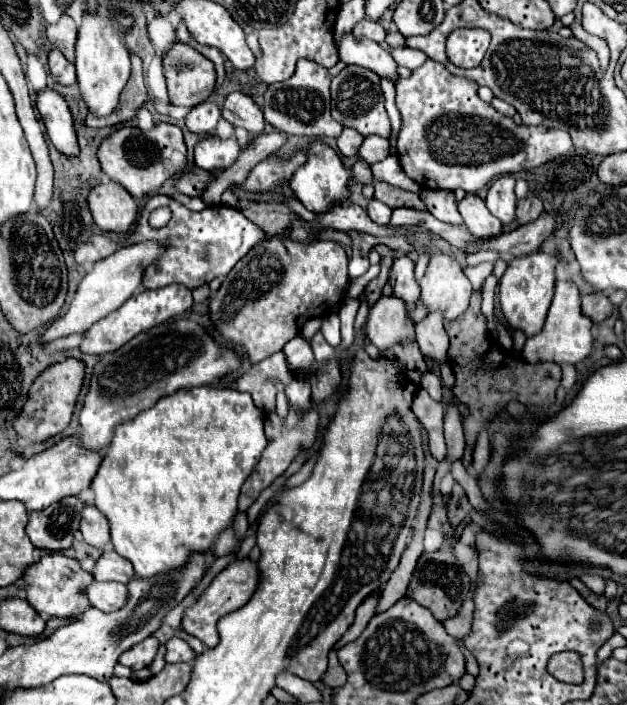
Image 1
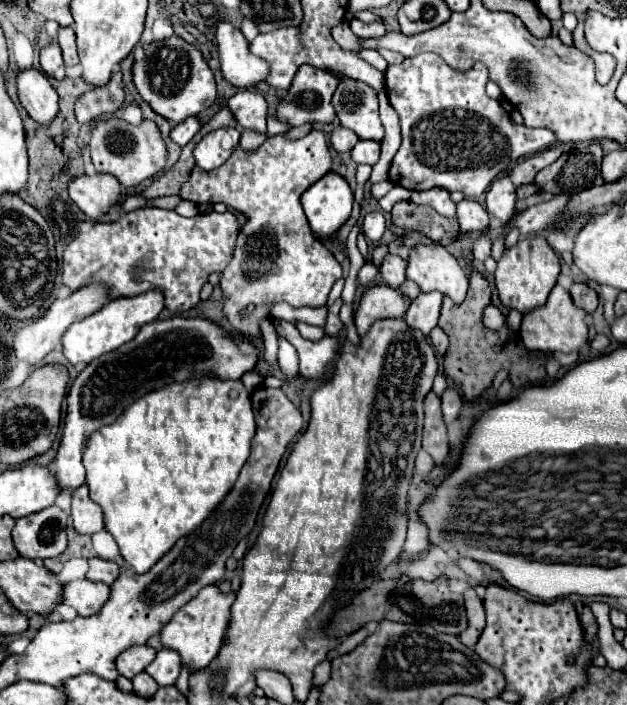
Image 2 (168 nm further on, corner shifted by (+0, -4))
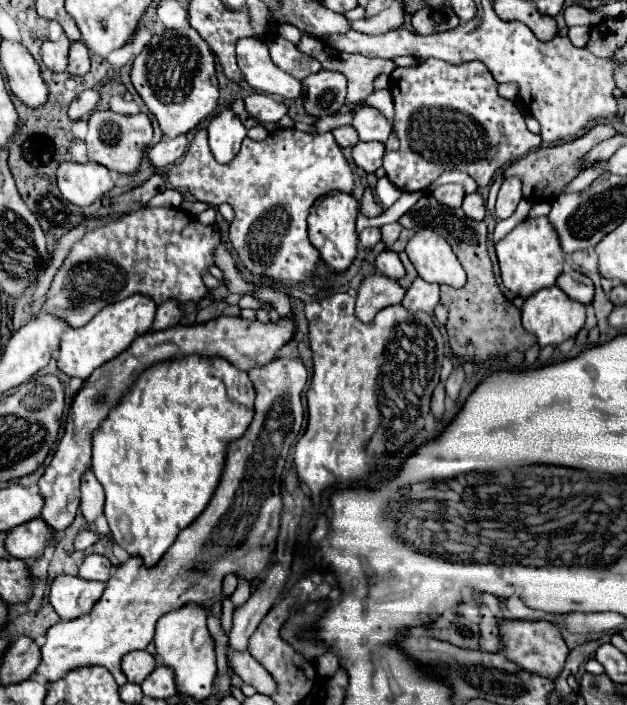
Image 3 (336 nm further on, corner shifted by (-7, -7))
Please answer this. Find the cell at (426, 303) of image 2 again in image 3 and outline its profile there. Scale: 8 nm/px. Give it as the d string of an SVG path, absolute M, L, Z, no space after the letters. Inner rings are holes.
M420 277L412 283L402 301L402 305L408 307L408 311L424 311L426 315L434 315L438 303L440 303L440 287L436 283L426 283Z

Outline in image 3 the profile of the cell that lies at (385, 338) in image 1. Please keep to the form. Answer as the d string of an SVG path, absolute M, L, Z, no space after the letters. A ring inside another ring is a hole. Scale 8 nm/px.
M374 273L366 277L358 289L356 297L356 317L362 323L370 323L378 311L390 305L400 305L406 295L406 289L402 289L396 281Z

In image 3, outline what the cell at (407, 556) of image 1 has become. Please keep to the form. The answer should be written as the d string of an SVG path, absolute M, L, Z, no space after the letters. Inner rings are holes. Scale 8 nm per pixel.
M324 653L322 657L318 657L318 661L316 661L316 669L318 669L318 675L322 677L322 679L328 679L328 677L332 677L338 669L340 669L340 665L342 665L342 661L340 661L340 657L336 655L336 653Z

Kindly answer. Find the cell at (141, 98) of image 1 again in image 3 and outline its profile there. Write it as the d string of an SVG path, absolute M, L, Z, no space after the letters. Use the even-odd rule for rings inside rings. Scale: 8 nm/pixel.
M96 89L82 91L82 93L72 101L72 105L70 105L70 109L68 109L70 119L72 119L72 121L78 121L78 119L82 119L84 115L90 115L90 111L96 109L100 97L102 97L102 95L100 95L100 91L96 91Z

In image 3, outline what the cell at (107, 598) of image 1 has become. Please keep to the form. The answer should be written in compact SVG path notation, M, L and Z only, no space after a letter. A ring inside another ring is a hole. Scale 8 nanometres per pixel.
M60 575L52 581L50 603L62 619L76 619L88 615L94 603L104 593L106 583L86 581L72 575Z

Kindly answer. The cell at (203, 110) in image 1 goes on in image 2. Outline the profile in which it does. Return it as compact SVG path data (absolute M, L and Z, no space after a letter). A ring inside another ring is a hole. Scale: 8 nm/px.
M189 118L189 120L185 120L185 122L181 122L181 124L177 124L173 130L171 130L171 140L175 142L175 144L179 144L181 148L197 134L201 130L201 122L197 120L197 118Z

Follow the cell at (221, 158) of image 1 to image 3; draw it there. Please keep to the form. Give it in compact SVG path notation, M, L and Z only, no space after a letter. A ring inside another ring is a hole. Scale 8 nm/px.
M230 109L216 115L208 125L210 151L218 163L230 163L240 151L244 137L246 127Z

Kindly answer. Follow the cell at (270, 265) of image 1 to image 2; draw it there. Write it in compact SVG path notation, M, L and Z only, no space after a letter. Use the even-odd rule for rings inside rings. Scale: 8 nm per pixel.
M313 130L299 140L277 134L251 152L237 146L217 170L207 172L193 166L189 180L181 186L179 196L183 200L195 204L223 202L247 218L237 236L233 258L221 274L225 316L239 334L249 338L259 336L259 320L269 316L267 304L287 302L293 308L325 306L335 280L343 276L335 256L307 228L307 218L299 202L311 184L333 170L331 164L329 144L321 130ZM249 304L257 308L243 318L241 310Z

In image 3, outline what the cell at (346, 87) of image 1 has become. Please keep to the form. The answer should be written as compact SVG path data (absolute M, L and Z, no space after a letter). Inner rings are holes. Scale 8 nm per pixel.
M356 107L356 115L352 115L352 127L358 131L360 141L380 141L386 143L392 125L384 119L384 115L380 115L380 111L376 111L374 107Z

